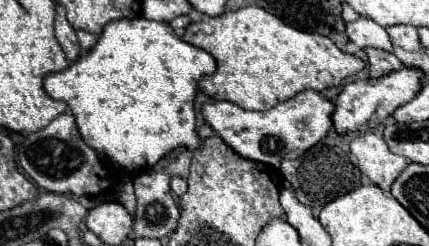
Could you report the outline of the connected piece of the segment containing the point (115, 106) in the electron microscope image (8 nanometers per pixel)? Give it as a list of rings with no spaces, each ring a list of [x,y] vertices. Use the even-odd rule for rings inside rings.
[[[139,16],[109,22],[91,50],[83,52],[67,70],[47,74],[43,86],[51,98],[67,102],[75,114],[83,140],[95,148],[99,156],[127,170],[139,170],[155,166],[167,152],[179,146],[189,150],[197,150],[201,146],[201,138],[195,132],[193,100],[199,80],[215,70],[215,58],[209,52],[187,44],[167,22],[153,22]]]

